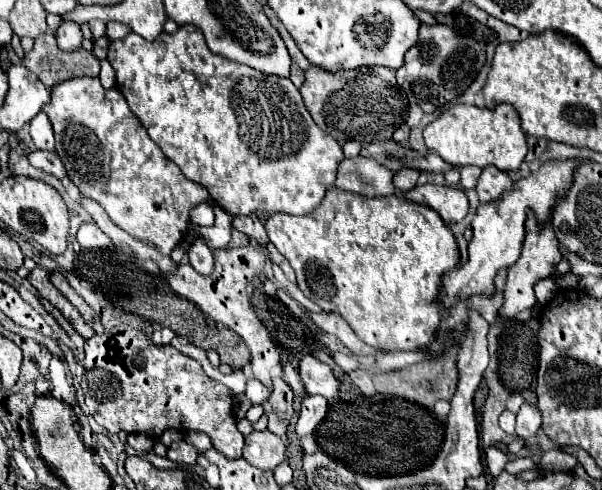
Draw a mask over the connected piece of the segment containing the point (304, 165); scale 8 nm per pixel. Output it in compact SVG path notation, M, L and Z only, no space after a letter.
M187 24L187 26L179 28L175 34L161 32L159 38L153 40L153 42L147 42L141 36L137 36L135 32L131 32L127 38L115 40L109 46L109 62L111 62L111 66L115 68L115 74L117 74L117 88L125 96L131 112L145 126L151 140L165 152L165 156L169 160L173 160L183 170L183 174L187 178L191 178L191 180L199 182L201 186L205 186L209 190L211 198L215 198L215 202L223 210L227 210L229 214L233 214L233 216L251 214L251 212L285 212L285 214L297 214L297 216L311 214L321 204L325 192L333 186L337 166L343 160L343 150L341 150L339 142L333 136L325 134L313 122L311 114L307 112L307 108L305 108L305 104L301 100L301 92L291 84L291 80L289 78L279 78L279 76L269 76L269 74L263 74L263 72L259 72L259 70L255 70L251 66L231 62L231 60L227 60L223 56L215 56L213 52L209 52L209 48L205 44L205 38L201 36L201 30L197 26Z

